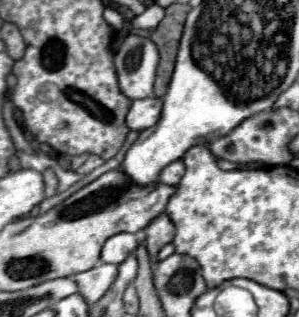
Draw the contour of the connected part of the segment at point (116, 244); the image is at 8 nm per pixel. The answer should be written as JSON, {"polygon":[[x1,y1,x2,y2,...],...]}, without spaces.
{"polygon":[[118,233,114,237,110,237,104,247,102,247,102,261,104,263,112,263,112,265,120,265,128,255,134,253,134,249,138,247,138,241,132,233]]}

